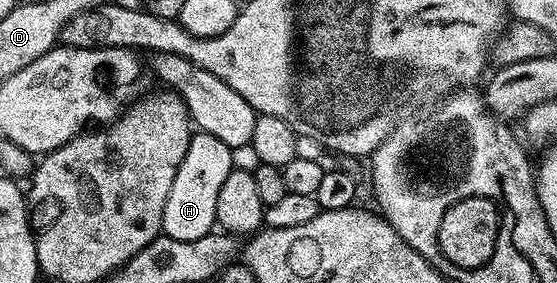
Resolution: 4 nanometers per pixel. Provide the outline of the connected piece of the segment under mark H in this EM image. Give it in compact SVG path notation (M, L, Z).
M199 130L192 135L189 150L185 150L181 166L177 166L177 178L173 178L169 198L165 198L162 235L181 242L193 242L202 236L212 235L216 227L217 194L221 194L221 186L233 170L231 151L229 145L213 134Z

